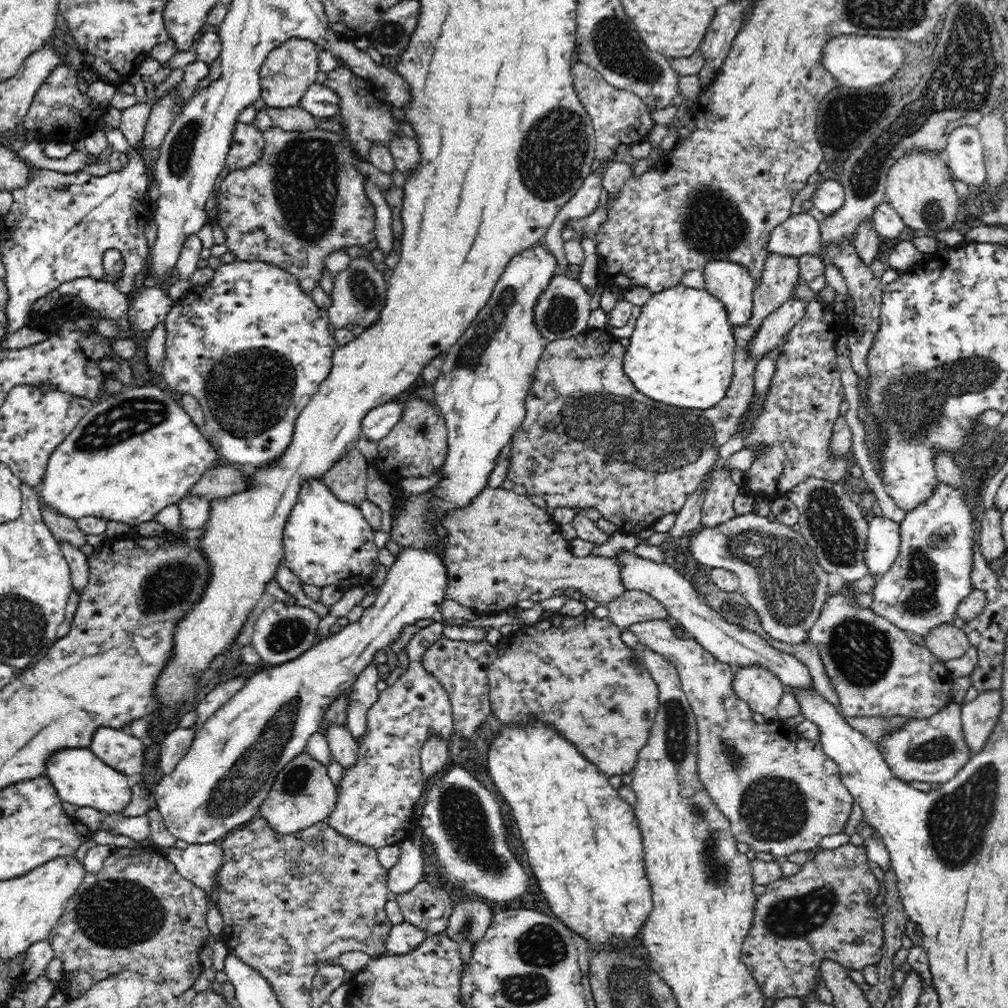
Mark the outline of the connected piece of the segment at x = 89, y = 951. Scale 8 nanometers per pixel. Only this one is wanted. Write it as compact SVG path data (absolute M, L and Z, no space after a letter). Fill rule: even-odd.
M151 846L112 848L104 867L98 873L87 873L84 877L46 939L55 958L62 960L61 984L67 989L67 996L80 998L94 984L124 970L150 976L156 983L169 983L174 995L183 995L204 971L198 953L212 936L206 922L209 906L206 892L186 880L172 862L153 851Z

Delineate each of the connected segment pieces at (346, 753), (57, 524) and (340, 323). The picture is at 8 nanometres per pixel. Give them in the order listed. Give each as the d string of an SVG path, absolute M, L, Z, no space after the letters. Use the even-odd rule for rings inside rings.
M332 725L324 735L333 755L332 760L340 763L344 770L352 768L357 763L359 743L349 729L342 725Z
M42 507L41 511L46 526L58 544L70 543L70 545L80 549L91 542L91 539L78 528L77 521L74 519L58 515L56 511L52 511L48 507Z
M355 257L349 266L334 278L331 294L332 307L327 310L329 320L336 330L348 324L362 326L364 329L374 326L386 304L387 275L374 268L374 262L366 257Z

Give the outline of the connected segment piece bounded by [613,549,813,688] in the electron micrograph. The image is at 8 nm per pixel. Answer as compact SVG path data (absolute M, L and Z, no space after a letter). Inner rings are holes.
M634 549L619 550L614 561L620 563L620 577L624 590L639 590L653 596L668 611L670 619L680 630L686 630L718 661L730 665L734 670L742 667L766 669L779 681L788 686L813 686L808 668L795 657L770 645L766 639L738 624L730 623L708 605L706 599L693 585L693 582L671 562L656 562L638 556Z

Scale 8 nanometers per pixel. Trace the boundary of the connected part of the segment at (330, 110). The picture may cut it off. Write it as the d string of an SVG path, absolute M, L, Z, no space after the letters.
M314 83L304 93L300 107L313 114L317 119L327 119L338 116L340 110L340 96L325 83Z

